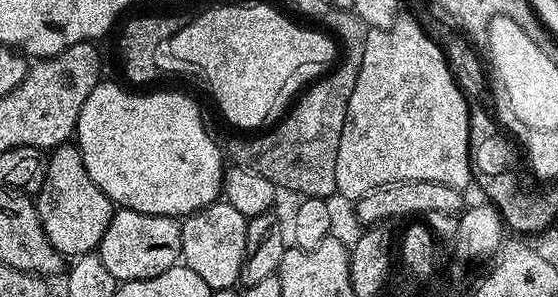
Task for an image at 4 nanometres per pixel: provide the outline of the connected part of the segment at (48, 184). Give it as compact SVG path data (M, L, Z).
M75 145L52 148L48 160L45 180L40 191L36 192L35 202L51 245L66 257L96 252L103 233L107 233L107 225L113 219L115 204L101 192L95 181L91 181L81 151Z

